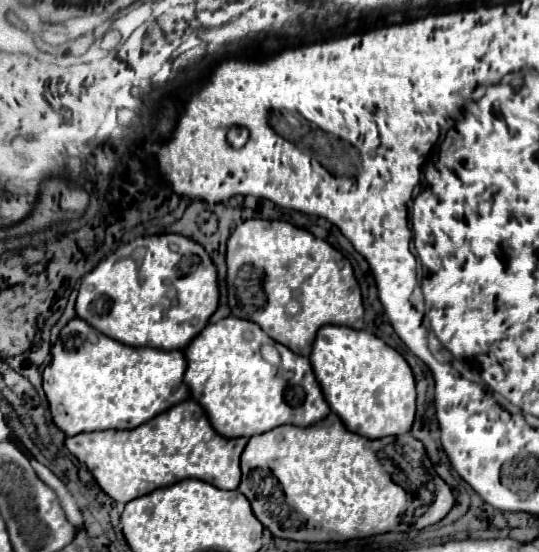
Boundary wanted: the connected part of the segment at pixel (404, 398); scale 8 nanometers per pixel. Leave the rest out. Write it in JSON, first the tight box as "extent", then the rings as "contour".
{"extent":[309,326,416,440],"contour":[[[323,326],[309,360],[329,408],[351,432],[373,440],[411,430],[416,415],[415,378],[405,358],[381,338],[347,326]]]}

